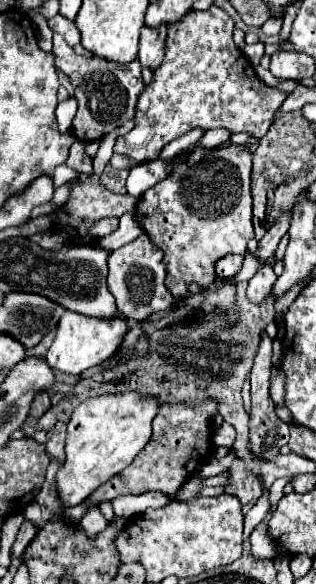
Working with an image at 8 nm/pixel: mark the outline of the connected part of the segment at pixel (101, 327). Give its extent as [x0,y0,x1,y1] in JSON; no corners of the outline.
[45,311,127,375]

